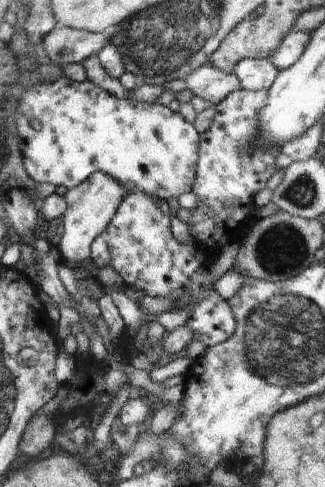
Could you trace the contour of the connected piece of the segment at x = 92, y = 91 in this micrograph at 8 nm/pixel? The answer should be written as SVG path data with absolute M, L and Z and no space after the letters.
M67 76L52 82L36 83L18 101L18 127L25 168L35 183L48 183L67 189L85 181L85 172L101 172L117 180L128 193L142 193L156 200L167 201L196 190L199 134L189 122L169 107L119 100L92 84L88 79L77 83Z

